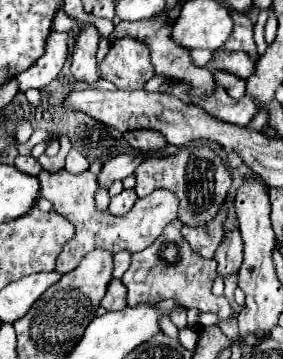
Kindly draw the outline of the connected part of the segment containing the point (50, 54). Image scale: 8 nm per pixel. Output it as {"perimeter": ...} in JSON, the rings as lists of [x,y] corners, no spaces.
{"perimeter":[[[52,32],[44,56],[26,72],[16,76],[19,92],[25,92],[29,88],[41,90],[62,70],[66,62],[66,44],[68,44],[68,34],[66,32]]]}

